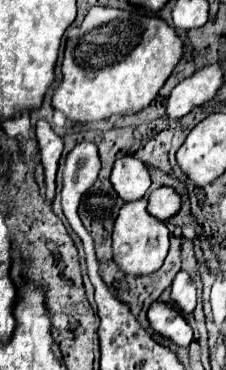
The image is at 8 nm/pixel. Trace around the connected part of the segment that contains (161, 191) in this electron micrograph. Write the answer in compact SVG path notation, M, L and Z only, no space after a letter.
M167 186L153 190L147 200L149 200L147 212L163 222L169 220L181 206L181 198L177 196L177 192L173 188L167 188Z

